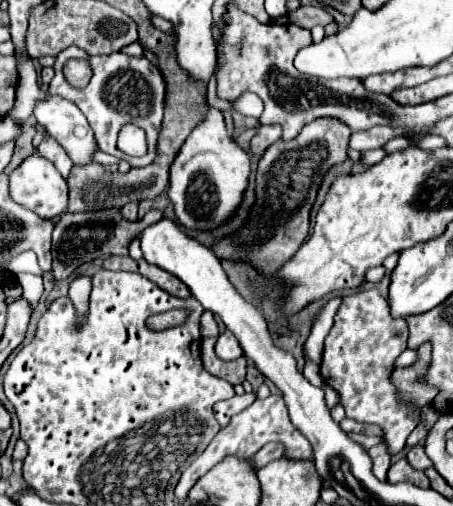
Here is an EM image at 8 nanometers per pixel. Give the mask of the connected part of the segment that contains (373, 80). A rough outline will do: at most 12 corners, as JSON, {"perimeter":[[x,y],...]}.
{"perimeter":[[404,71],[366,77],[368,91],[390,95],[404,85]]}

